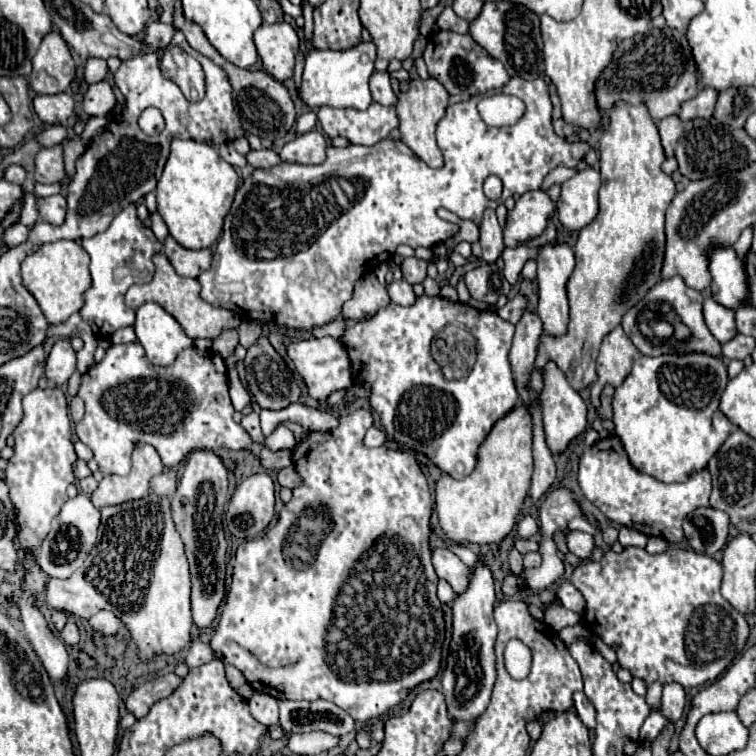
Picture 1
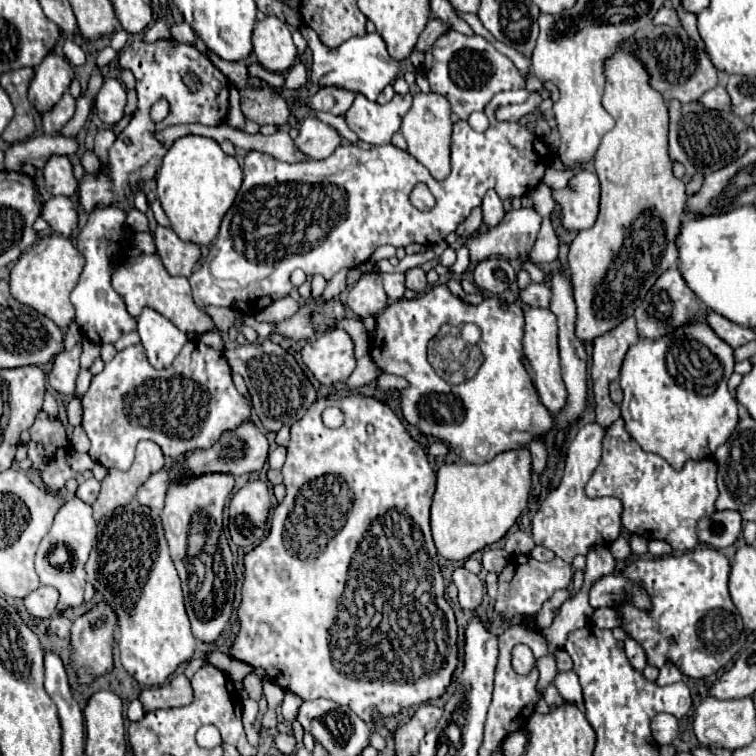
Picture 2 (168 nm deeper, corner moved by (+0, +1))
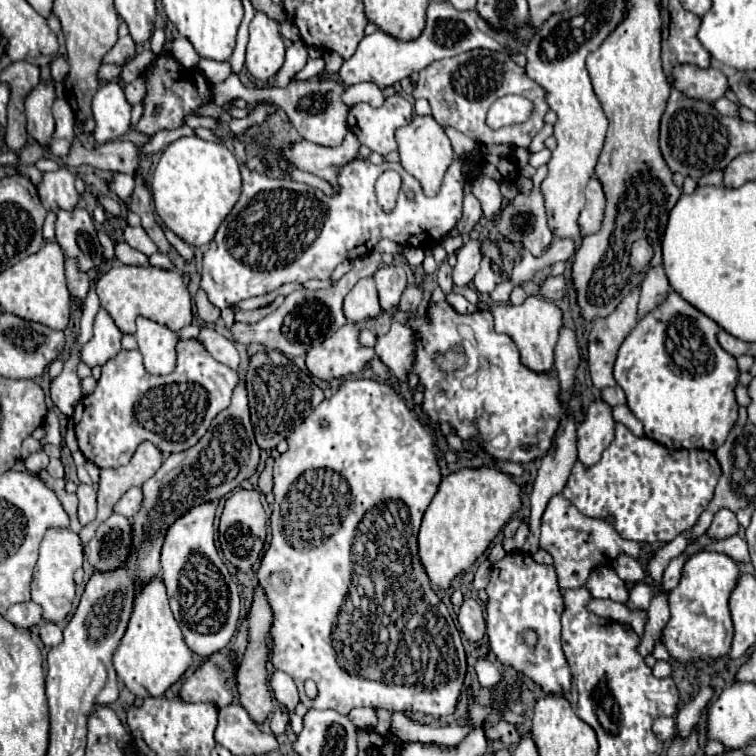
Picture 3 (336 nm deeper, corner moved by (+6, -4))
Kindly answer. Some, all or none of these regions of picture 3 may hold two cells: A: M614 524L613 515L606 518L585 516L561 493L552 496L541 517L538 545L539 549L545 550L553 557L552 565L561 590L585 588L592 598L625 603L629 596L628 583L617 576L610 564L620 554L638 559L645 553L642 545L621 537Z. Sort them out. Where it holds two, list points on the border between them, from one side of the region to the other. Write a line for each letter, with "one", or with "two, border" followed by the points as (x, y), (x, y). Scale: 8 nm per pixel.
A: two, border (609, 565), (596, 565), (588, 573), (582, 587)

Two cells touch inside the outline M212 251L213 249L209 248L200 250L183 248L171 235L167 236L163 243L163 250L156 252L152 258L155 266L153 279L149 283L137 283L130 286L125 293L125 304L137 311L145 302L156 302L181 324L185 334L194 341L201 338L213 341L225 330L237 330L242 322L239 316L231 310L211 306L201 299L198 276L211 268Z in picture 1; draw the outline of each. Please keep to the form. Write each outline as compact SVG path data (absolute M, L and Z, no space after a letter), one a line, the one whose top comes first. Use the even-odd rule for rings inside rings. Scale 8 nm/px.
M170 235L164 240L163 251L179 276L198 279L203 271L211 268L213 249L190 250L183 248Z
M163 250L156 252L152 260L155 266L155 274L151 282L137 283L134 286L130 286L127 293L125 293L125 304L129 308L134 308L137 311L139 306L145 304L145 302L156 302L163 306L181 324L185 334L194 341L201 338L208 338L213 341L214 338L218 338L225 330L237 330L239 328L242 322L239 316L232 313L231 310L211 306L208 302L203 301L200 295L198 279L186 278L176 274L175 268L173 268Z

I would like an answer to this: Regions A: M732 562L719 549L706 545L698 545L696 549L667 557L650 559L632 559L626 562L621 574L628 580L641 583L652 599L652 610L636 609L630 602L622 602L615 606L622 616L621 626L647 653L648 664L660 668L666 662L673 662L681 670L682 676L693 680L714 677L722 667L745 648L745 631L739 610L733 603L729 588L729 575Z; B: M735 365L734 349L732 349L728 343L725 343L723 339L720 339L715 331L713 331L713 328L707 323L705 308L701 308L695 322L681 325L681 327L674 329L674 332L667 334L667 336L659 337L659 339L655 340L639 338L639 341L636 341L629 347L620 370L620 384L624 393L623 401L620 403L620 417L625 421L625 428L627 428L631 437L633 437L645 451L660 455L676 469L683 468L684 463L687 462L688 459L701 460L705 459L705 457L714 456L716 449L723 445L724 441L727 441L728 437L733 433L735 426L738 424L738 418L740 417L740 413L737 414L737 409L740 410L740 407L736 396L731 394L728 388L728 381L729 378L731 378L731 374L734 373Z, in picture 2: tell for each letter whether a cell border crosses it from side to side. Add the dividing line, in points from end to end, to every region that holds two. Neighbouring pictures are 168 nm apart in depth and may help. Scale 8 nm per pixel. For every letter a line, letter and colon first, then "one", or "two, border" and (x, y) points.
A: one
B: one

